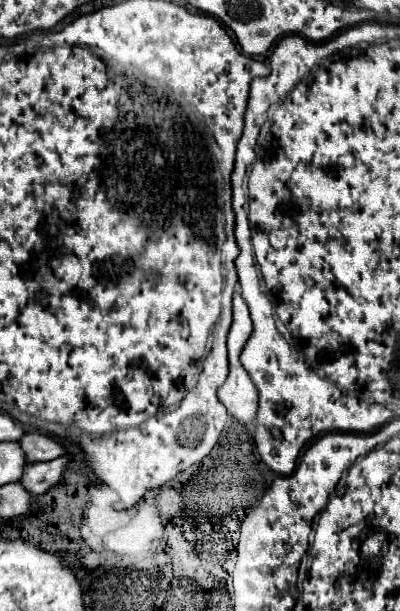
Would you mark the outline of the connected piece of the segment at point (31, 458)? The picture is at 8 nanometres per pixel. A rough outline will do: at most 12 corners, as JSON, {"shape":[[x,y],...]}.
{"shape":[[35,432],[19,438],[27,464],[65,454],[59,440]]}

